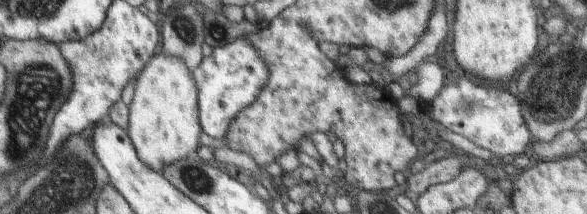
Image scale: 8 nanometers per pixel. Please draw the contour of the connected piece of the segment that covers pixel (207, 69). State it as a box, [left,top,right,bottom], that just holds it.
[191,37,268,139]

